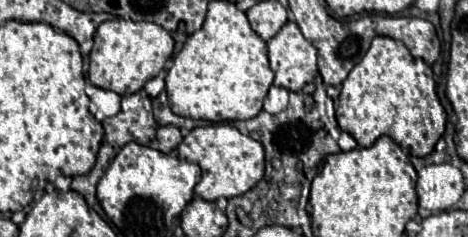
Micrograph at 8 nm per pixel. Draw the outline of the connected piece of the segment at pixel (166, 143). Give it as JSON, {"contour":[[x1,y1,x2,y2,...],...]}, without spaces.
{"contour":[[167,125,167,127,159,127,156,131,155,147,161,151,161,153,173,153,181,141,181,133,177,127,173,125]]}

